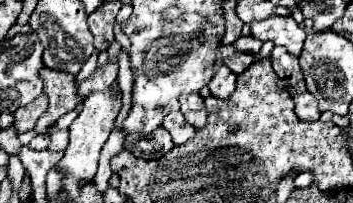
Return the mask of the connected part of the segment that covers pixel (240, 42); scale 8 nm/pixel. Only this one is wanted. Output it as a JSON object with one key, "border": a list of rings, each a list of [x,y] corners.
{"border":[[[239,37],[235,43],[233,43],[233,47],[237,49],[237,51],[241,51],[241,53],[249,53],[249,55],[253,55],[253,53],[257,53],[259,49],[261,49],[261,41],[259,39],[255,39],[255,37]]]}

